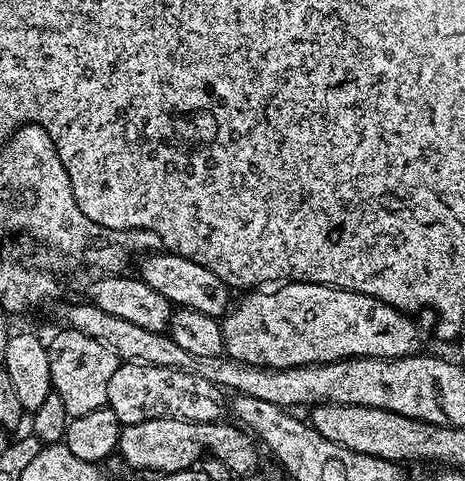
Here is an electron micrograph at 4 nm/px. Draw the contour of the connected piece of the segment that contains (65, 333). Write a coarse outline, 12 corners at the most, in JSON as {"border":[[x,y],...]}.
{"border":[[69,327],[48,341],[69,418],[108,405],[119,359]]}

